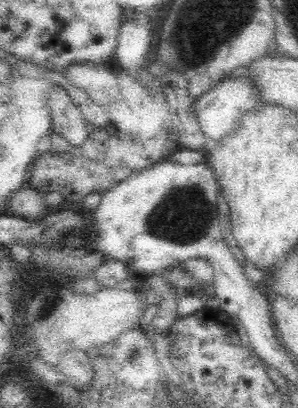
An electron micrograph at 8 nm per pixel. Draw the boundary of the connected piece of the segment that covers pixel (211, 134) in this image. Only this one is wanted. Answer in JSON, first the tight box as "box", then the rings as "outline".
{"box":[193,78,266,144],"outline":[[[230,78],[230,80],[218,82],[216,86],[196,98],[193,103],[193,111],[202,133],[212,144],[224,136],[228,136],[230,130],[238,126],[237,122],[240,117],[265,104],[266,102],[257,95],[253,82],[250,82],[248,78]]]}

